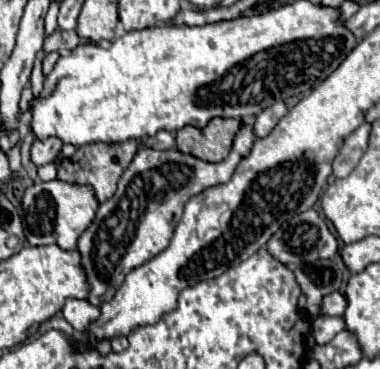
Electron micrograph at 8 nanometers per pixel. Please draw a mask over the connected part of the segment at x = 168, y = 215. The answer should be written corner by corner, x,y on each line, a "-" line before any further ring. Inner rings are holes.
242,123
228,157
220,163
204,163
202,159
180,153
178,149
156,151
142,147
120,177
114,197
98,207
92,225
78,239
76,249
82,257
80,265
84,267
86,281
90,285
88,303
100,305
112,299
126,273
164,251
182,217
186,201
208,187
228,183
238,163
250,153
254,139
252,125

